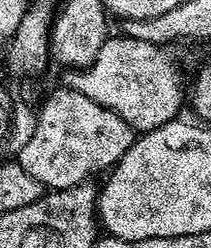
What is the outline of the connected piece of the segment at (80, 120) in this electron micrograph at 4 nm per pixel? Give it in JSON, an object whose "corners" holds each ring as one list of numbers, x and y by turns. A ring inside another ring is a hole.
{"corners":[[63,86,63,88,56,89,45,100,46,97,37,109,38,121,32,138,28,138,24,150,20,150,16,154,16,163,24,166,24,170,28,170,28,174,32,174,32,178,36,178,36,182,40,182,43,189,61,190,87,183,94,178,90,176,96,175,97,172,105,173,113,168,120,158,124,158,127,150,134,145,136,133,128,126,128,122,124,122,124,118,120,118,112,110,100,106,100,102,92,102,92,98,80,94,75,88]]}

